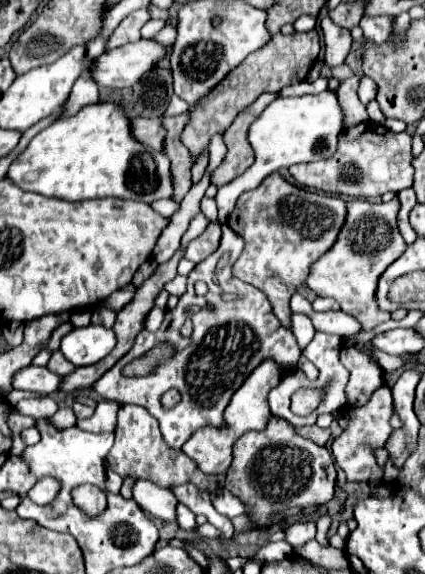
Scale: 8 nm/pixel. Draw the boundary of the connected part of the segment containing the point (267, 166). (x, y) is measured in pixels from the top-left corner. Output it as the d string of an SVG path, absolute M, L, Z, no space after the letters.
M329 90L313 96L307 94L297 98L273 100L249 128L249 144L255 150L255 164L245 174L237 176L227 186L223 186L223 192L215 196L219 224L227 222L229 214L235 208L237 198L245 190L259 186L261 180L267 178L271 172L277 172L279 168L289 168L299 162L317 162L331 158L337 150L337 138L343 132L343 128L345 126L343 126L343 112L339 100Z

